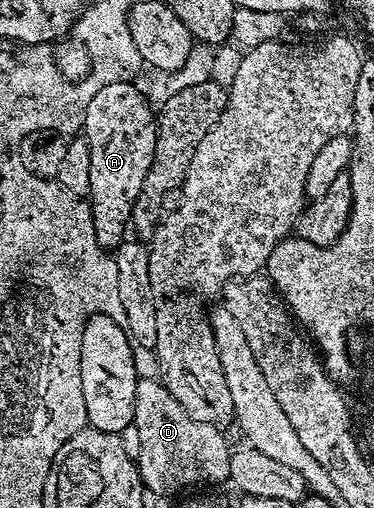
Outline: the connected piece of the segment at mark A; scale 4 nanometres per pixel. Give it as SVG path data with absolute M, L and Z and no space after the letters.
M119 80L102 86L86 106L82 139L90 146L90 186L87 201L92 205L94 238L105 250L115 250L126 240L134 198L142 191L142 178L154 162L156 112L136 89L135 83Z

